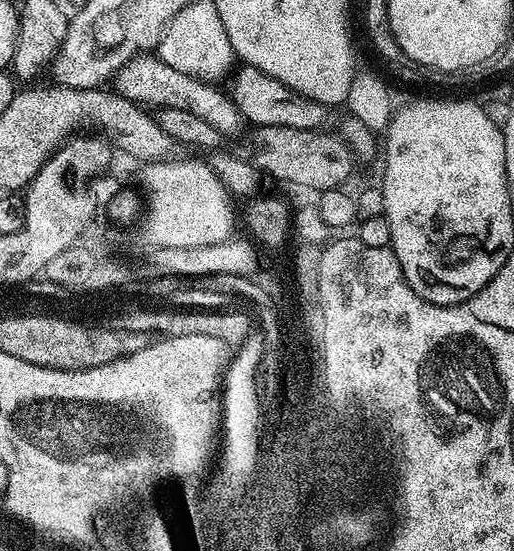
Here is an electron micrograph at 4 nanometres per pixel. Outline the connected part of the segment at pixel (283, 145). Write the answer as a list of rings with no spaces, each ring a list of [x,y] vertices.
[[[258,126],[253,129],[250,144],[254,147],[252,161],[261,173],[267,172],[282,184],[295,184],[298,188],[311,188],[321,194],[343,187],[342,183],[356,167],[349,145],[342,139],[329,136],[326,130],[289,128],[288,126]]]

